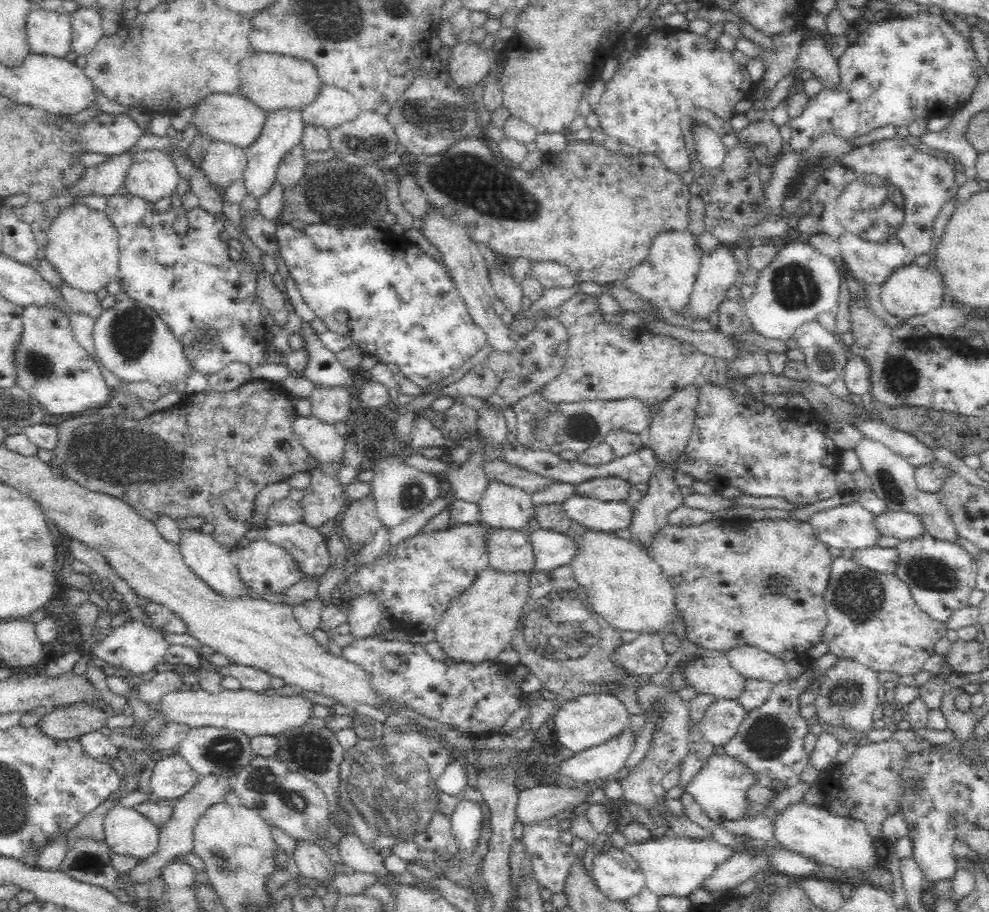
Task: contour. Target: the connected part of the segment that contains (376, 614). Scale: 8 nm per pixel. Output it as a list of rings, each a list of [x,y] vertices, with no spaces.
[[[358,596],[348,602],[347,622],[350,625],[350,634],[353,640],[368,638],[374,635],[380,620],[384,618],[381,606],[377,600]]]

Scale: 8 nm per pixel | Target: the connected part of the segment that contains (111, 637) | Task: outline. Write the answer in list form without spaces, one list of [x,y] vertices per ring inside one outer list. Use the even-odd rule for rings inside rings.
[[[131,620],[110,629],[106,638],[90,646],[87,650],[95,656],[95,661],[104,661],[109,667],[120,668],[124,675],[135,676],[136,674],[146,674],[162,663],[170,645],[157,628]]]

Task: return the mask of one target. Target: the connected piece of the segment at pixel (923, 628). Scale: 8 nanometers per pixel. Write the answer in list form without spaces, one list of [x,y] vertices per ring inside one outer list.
[[[848,554],[831,558],[829,579],[825,590],[825,603],[826,614],[828,615],[828,624],[826,624],[824,632],[822,632],[822,642],[828,646],[830,653],[838,657],[852,658],[860,661],[866,664],[867,667],[873,668],[876,671],[890,671],[898,673],[900,677],[915,675],[917,672],[923,670],[924,663],[929,659],[929,656],[934,653],[935,643],[940,640],[942,636],[946,636],[946,631],[948,630],[946,623],[932,619],[932,617],[930,617],[930,615],[926,613],[926,611],[924,611],[918,603],[916,603],[916,600],[914,600],[914,597],[912,596],[912,591],[910,591],[909,584],[906,584],[906,582],[900,580],[898,576],[896,576],[895,572],[884,573],[870,569],[870,567],[866,567],[858,563],[854,557]]]

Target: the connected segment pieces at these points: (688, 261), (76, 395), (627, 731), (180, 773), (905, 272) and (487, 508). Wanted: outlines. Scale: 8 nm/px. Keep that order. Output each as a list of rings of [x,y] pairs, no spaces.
[[[670,229],[666,232],[658,232],[650,244],[646,260],[633,269],[630,276],[622,282],[623,287],[661,309],[680,312],[680,308],[690,300],[694,280],[704,255],[705,253],[698,247],[696,238],[688,230]]]
[[[28,306],[23,309],[20,321],[22,328],[11,354],[11,367],[15,373],[15,386],[26,391],[40,406],[50,414],[79,414],[88,409],[96,410],[108,402],[112,391],[111,384],[104,378],[96,360],[91,358],[73,337],[70,320],[58,309]]]
[[[626,726],[621,734],[606,740],[604,744],[574,753],[569,759],[560,759],[558,772],[575,782],[614,776],[626,766],[638,738],[638,734]]]
[[[179,754],[155,762],[150,778],[150,793],[160,799],[178,799],[199,782],[199,772]]]
[[[912,263],[911,265],[896,267],[896,270],[881,284],[880,302],[890,315],[908,321],[913,317],[927,314],[938,308],[947,298],[941,276],[933,269],[928,270]]]
[[[490,482],[479,502],[480,523],[492,528],[528,530],[533,515],[531,493],[502,482]]]

